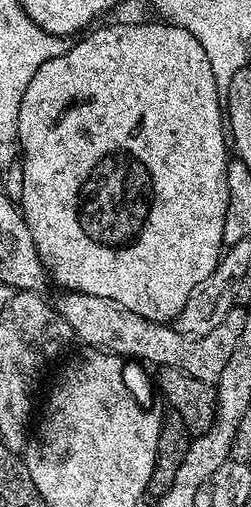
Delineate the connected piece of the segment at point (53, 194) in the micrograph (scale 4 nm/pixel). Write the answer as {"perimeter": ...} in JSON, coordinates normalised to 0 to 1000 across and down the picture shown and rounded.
{"perimeter":[[[669,43],[622,45],[434,47],[422,55],[375,53],[367,59],[343,61],[303,83],[279,85],[263,103],[203,114],[187,122],[171,122],[171,130],[155,130],[155,138],[139,138],[139,154],[124,154],[124,162],[92,185],[92,201],[76,209],[76,233],[68,235],[64,282],[72,286],[84,284],[76,314],[92,327],[92,351],[76,357],[84,375],[76,416],[108,438],[108,454],[124,454],[124,469],[139,477],[139,493],[155,501],[163,521],[179,527],[183,538],[203,546],[207,558],[215,552],[219,558],[247,560],[239,564],[247,570],[327,576],[351,584],[442,588],[458,596],[474,596],[474,604],[490,604],[570,627],[586,627],[602,635],[673,639],[705,629],[713,611],[729,611],[729,602],[745,598],[745,588],[761,588],[761,580],[801,562],[809,548],[825,548],[825,540],[841,540],[841,533],[857,533],[857,525],[884,509],[888,483],[896,481],[896,471],[888,469],[888,430],[904,430],[904,383],[912,381],[904,375],[904,327],[920,314],[920,292],[904,282],[904,237],[888,227],[888,191],[857,178],[857,146],[841,146],[841,122],[825,122],[825,99],[809,99],[809,91],[793,91],[793,75],[777,75],[777,67],[761,67],[737,55]]]}

